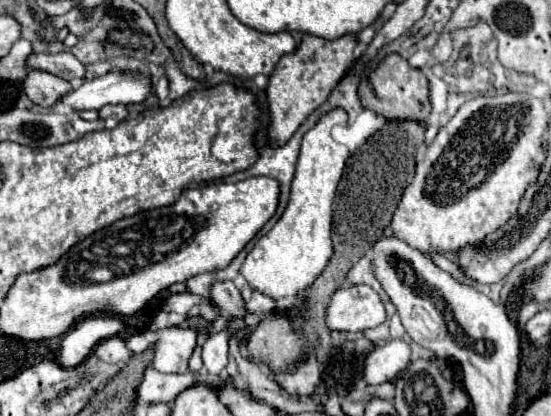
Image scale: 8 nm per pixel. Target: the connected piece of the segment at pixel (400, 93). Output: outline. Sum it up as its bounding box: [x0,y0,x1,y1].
[359,53,431,123]

